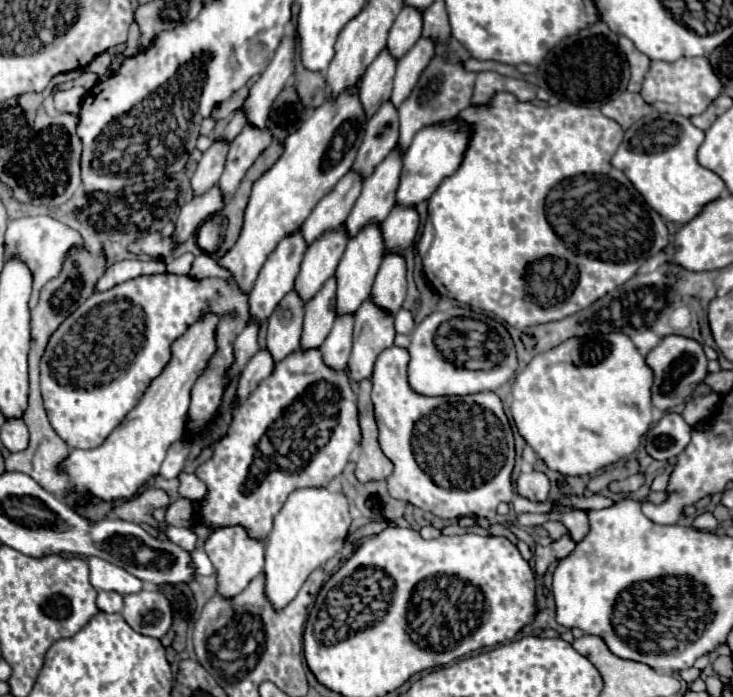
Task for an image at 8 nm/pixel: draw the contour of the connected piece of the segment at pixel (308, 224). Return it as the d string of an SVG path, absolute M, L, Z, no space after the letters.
M348 170L340 182L314 206L308 220L302 224L302 232L308 244L320 238L326 230L334 230L346 222L354 202L362 190L362 174L356 170Z

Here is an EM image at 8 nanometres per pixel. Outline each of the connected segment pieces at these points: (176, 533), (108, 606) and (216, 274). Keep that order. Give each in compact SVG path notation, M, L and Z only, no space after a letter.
M168 526L168 528L166 528L166 536L168 536L174 544L178 544L178 546L182 546L182 548L186 548L186 550L194 548L194 546L196 546L196 540L198 540L194 528L174 528L174 526Z
M98 592L98 608L102 612L122 612L122 594L116 592Z
M200 254L194 258L192 262L192 270L190 276L194 278L232 278L230 270L224 270L224 266L220 266L212 256L208 254Z

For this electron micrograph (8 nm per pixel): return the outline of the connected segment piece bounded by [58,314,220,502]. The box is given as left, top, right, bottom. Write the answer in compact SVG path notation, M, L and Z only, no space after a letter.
M206 314L200 322L190 326L182 338L172 344L172 360L166 370L150 384L138 406L124 418L124 422L98 446L92 450L70 450L58 466L72 480L72 490L78 494L90 494L104 502L118 498L132 498L140 486L144 486L152 476L158 476L160 464L166 458L166 450L184 436L184 420L190 404L190 388L202 374L208 358L216 350L214 332L218 316Z

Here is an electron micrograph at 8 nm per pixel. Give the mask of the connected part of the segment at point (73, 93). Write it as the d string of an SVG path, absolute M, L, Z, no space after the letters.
M72 88L68 92L62 94L62 98L58 100L58 110L60 112L78 112L82 102L82 90L80 88Z

